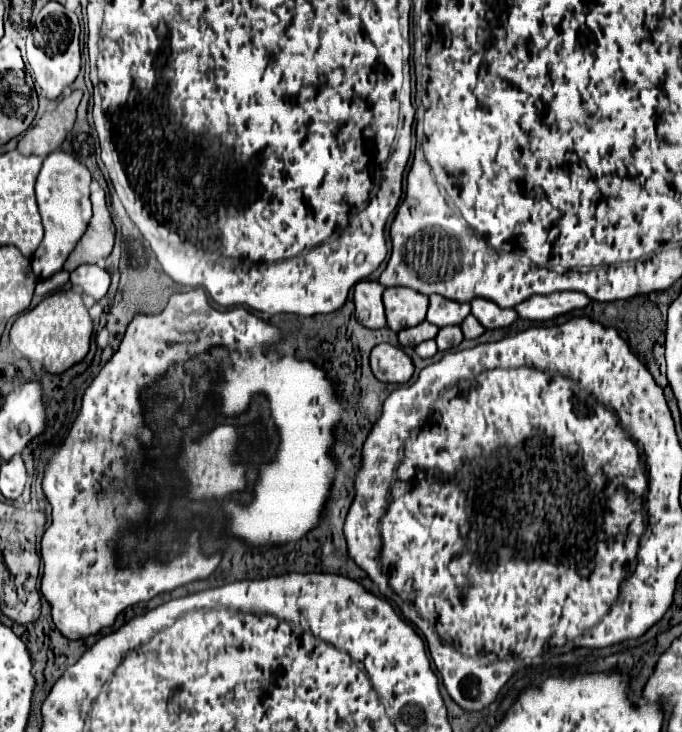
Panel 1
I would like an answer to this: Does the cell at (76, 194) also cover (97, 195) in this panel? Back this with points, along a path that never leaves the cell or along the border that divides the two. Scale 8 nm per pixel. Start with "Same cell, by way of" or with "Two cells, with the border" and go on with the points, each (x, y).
Two cells, with the border (74, 249), (77, 242), (85, 234), (92, 218), (90, 185), (92, 185), (94, 179)

